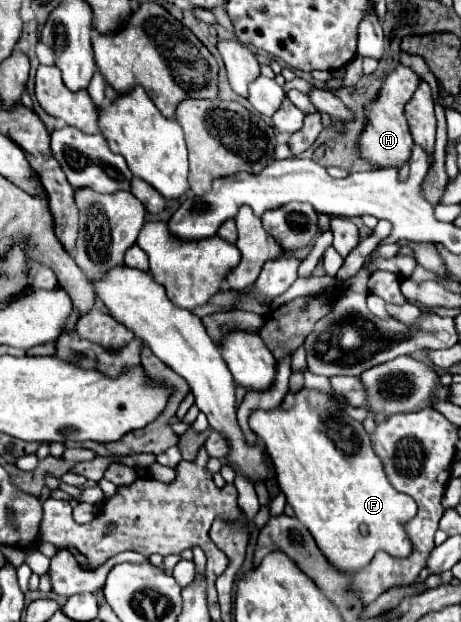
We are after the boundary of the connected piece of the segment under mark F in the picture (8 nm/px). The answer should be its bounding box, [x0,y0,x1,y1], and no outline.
[249,388,417,574]

